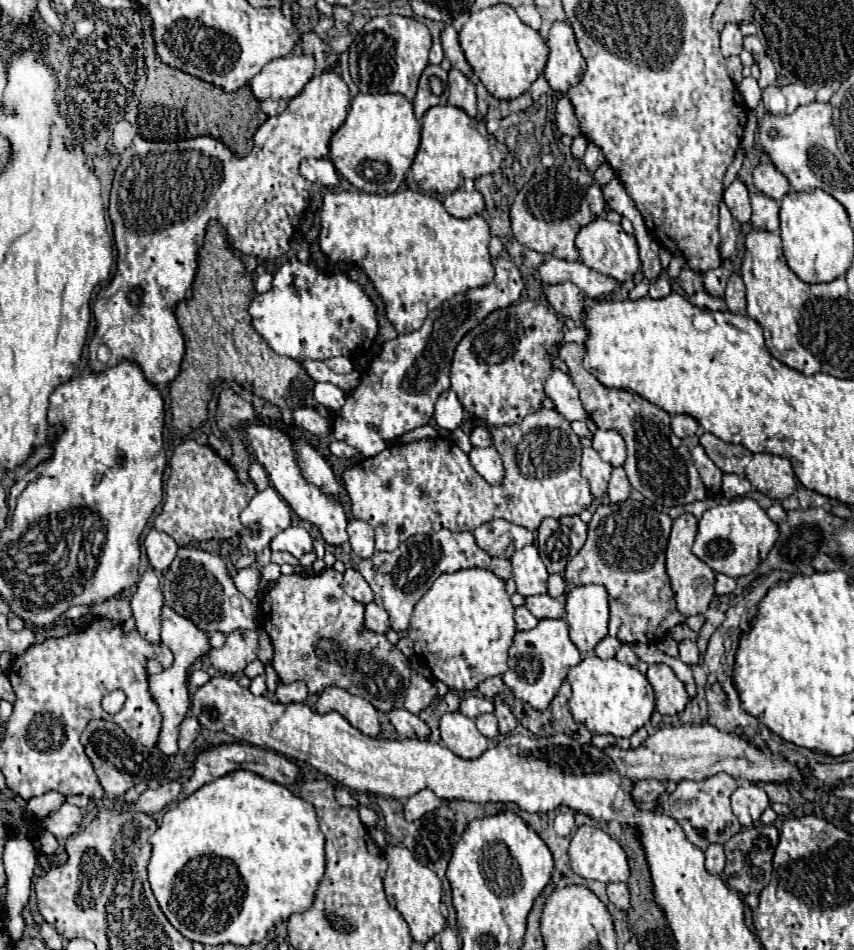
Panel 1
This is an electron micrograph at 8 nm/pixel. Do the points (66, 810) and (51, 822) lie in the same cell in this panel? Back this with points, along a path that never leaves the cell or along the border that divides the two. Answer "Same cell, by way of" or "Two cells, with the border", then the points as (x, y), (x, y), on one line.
Same cell, by way of (61, 823)

